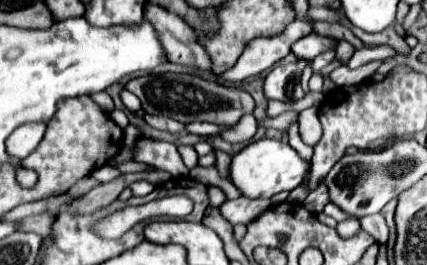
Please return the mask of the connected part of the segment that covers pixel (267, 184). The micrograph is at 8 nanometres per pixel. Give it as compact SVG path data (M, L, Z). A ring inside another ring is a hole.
M259 139L233 155L229 163L229 181L241 191L243 197L259 199L259 197L273 197L281 191L293 191L303 181L307 171L309 163L303 161L291 145L275 139Z

